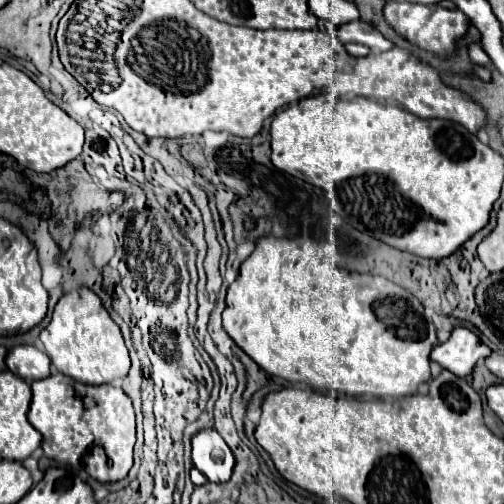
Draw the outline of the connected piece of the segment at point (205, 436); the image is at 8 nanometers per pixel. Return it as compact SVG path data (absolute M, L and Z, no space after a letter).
M211 428L193 436L193 464L209 482L229 482L235 458L225 440Z

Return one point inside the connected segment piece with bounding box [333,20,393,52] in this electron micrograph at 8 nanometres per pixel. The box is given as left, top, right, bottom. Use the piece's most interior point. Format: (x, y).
(361, 32)

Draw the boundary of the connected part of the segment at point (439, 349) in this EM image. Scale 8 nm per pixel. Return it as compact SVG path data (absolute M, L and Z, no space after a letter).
M455 328L445 344L437 344L431 352L431 360L441 364L445 370L467 376L473 372L479 358L486 358L491 349L467 328Z

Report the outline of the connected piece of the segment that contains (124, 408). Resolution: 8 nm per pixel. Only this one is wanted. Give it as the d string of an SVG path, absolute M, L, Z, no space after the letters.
M65 374L35 380L29 422L43 434L43 452L49 460L87 471L99 482L117 482L133 466L135 412L131 398L111 384L85 386Z

